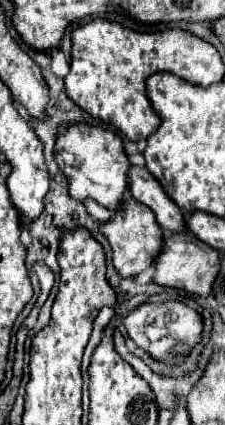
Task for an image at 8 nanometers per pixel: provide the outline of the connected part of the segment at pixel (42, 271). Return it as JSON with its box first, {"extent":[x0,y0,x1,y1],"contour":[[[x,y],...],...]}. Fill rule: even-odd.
{"extent":[33,264,55,308],"contour":[[[35,264],[35,266],[33,266],[33,270],[37,272],[39,282],[41,282],[41,296],[39,296],[39,300],[37,300],[37,308],[41,308],[41,306],[43,306],[43,302],[45,302],[45,298],[49,296],[51,288],[53,288],[55,276],[53,276],[53,272],[51,272],[45,264]]]}

